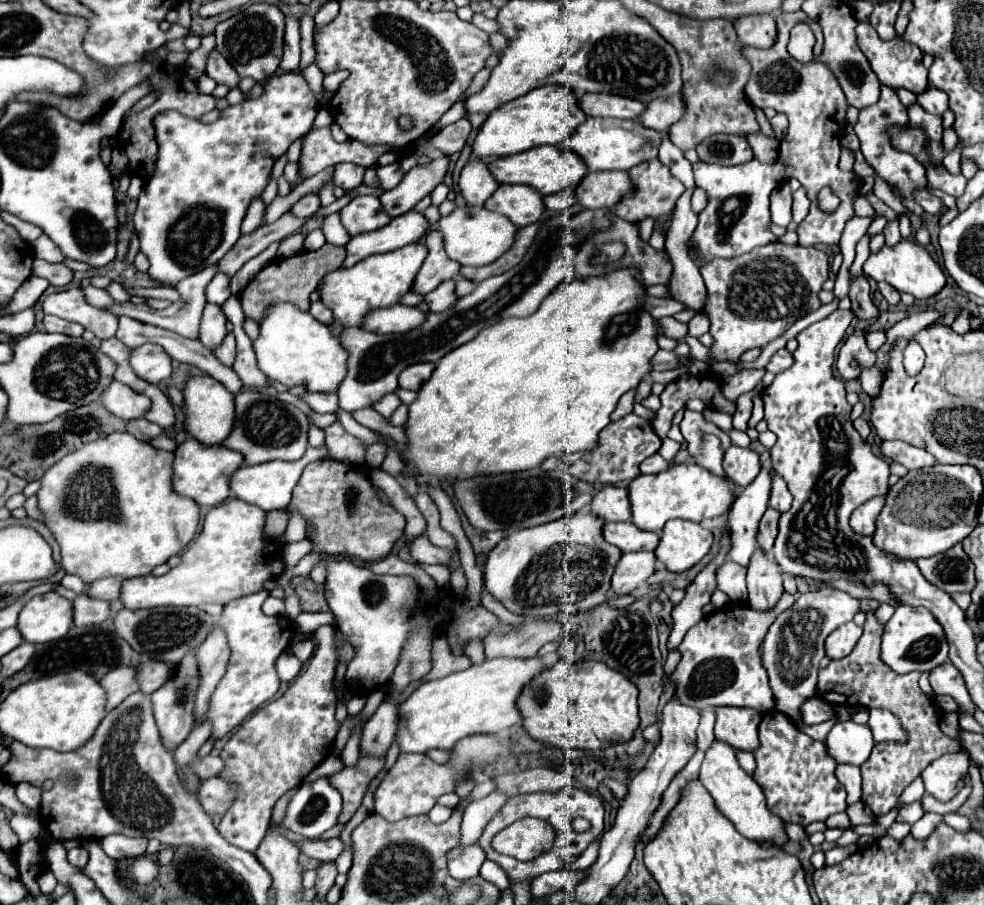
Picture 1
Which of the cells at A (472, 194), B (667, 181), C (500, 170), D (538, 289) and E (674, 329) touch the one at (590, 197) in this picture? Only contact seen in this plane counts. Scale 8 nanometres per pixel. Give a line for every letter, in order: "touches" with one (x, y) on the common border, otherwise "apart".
A: apart
B: touches (630, 193)
C: touches (580, 181)
D: touches (596, 209)
E: apart

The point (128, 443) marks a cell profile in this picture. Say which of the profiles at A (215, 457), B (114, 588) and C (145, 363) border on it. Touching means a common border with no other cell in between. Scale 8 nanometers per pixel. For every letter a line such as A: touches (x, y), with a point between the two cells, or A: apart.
A: touches (179, 492)
B: touches (106, 577)
C: apart

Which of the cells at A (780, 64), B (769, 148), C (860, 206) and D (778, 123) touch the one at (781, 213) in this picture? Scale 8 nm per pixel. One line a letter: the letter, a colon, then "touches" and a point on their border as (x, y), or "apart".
A: touches (769, 199)
B: apart
C: apart
D: apart

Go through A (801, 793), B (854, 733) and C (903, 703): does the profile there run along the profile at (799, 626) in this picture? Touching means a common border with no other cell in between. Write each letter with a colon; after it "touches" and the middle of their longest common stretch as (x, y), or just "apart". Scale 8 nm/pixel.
A: touches (786, 715)
B: apart
C: touches (816, 682)

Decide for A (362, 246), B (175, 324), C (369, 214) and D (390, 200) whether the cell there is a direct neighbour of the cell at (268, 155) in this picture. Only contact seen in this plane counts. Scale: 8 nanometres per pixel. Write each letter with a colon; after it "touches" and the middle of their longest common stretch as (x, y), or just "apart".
A: apart
B: touches (195, 272)
C: apart
D: apart

